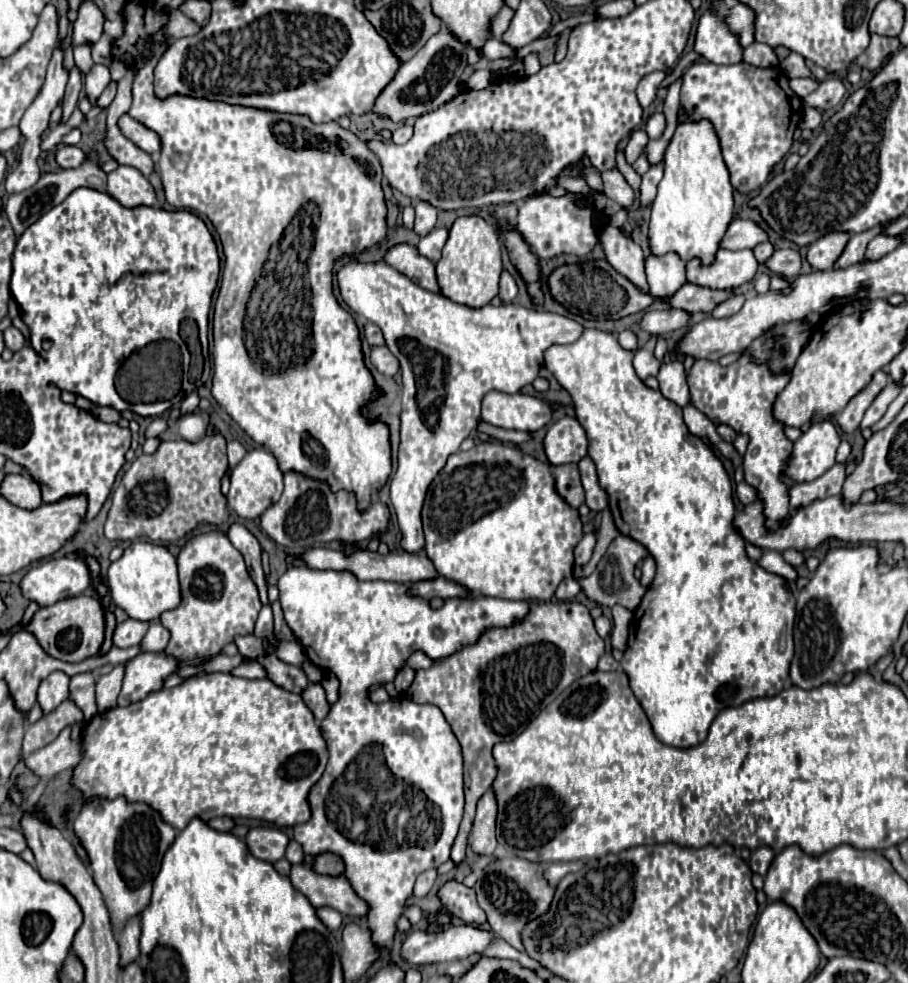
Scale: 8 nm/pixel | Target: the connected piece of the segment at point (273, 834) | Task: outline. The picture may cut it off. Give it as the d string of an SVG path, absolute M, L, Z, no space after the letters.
M254 827L246 833L244 843L256 859L274 863L284 857L288 837L280 829L274 829L274 827Z

